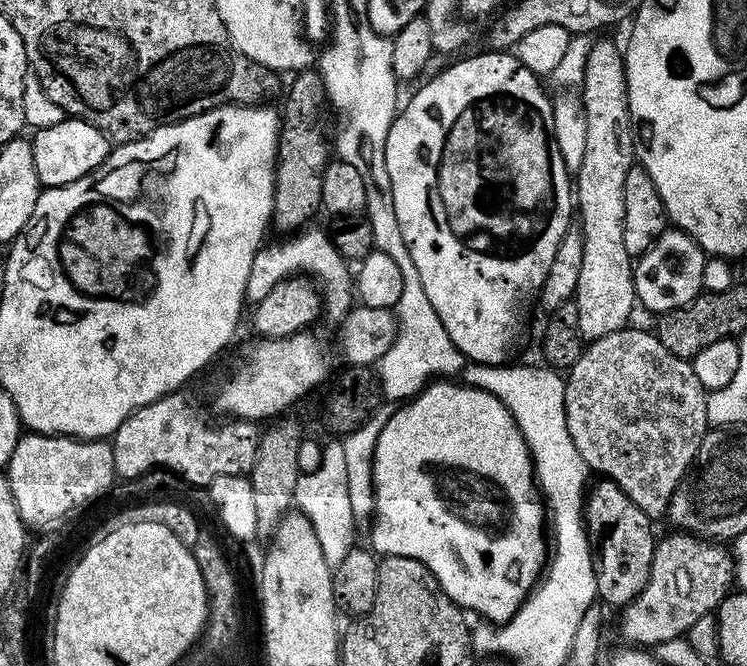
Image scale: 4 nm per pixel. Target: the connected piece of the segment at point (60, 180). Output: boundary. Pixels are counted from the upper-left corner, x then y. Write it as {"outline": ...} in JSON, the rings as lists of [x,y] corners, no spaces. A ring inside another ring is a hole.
{"outline":[[[66,118],[58,126],[35,129],[30,143],[34,154],[34,170],[44,188],[57,188],[92,172],[107,158],[110,151],[108,135],[89,120]]]}

